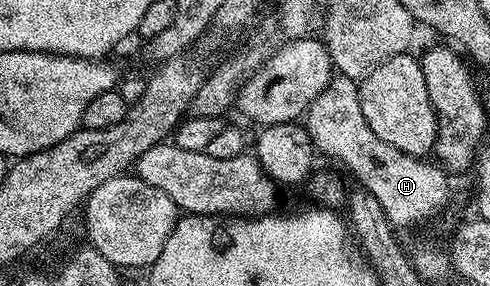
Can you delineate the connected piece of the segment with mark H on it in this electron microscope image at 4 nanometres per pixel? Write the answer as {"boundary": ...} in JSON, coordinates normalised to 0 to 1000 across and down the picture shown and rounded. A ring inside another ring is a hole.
{"boundary":[[[680,269],[673,297],[633,364],[624,402],[624,451],[631,483],[637,486],[639,514],[651,535],[655,524],[665,549],[696,566],[735,633],[729,640],[739,661],[755,671],[755,685],[763,685],[763,699],[771,699],[788,769],[800,794],[849,790],[855,776],[873,776],[912,713],[916,612],[880,563],[873,570],[873,559],[865,552],[841,552],[812,517],[771,490],[771,476],[763,476],[763,462],[755,462],[755,434],[747,434],[747,406],[739,406],[735,304],[720,276]]]}

